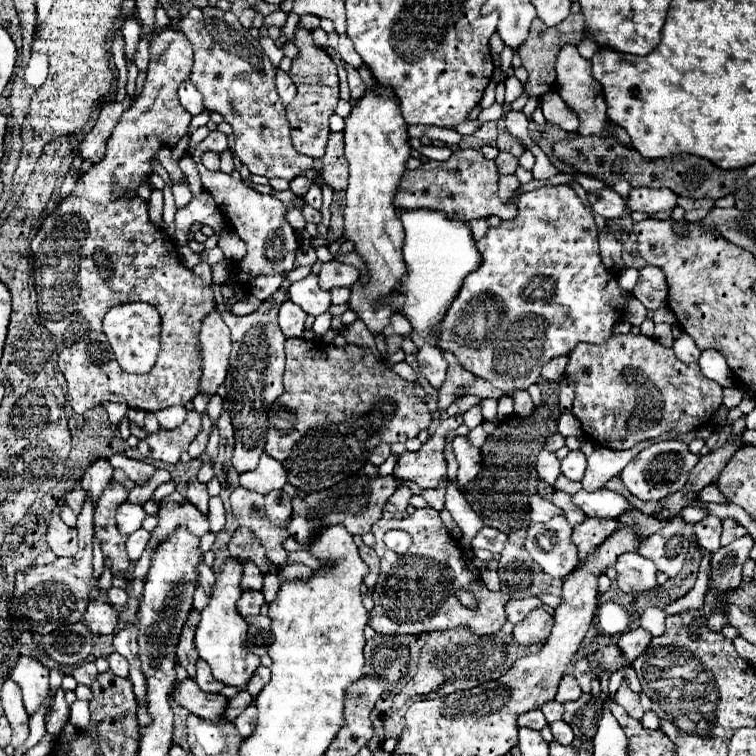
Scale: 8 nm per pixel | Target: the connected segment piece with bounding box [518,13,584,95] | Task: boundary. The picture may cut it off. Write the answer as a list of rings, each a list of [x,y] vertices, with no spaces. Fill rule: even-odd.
[[[570,13],[562,23],[554,25],[554,27],[546,27],[546,23],[542,23],[542,19],[538,19],[538,17],[532,21],[528,39],[518,47],[518,55],[522,57],[522,65],[528,71],[528,81],[524,87],[530,95],[544,95],[548,91],[554,91],[554,79],[556,79],[554,61],[556,61],[558,47],[562,47],[566,43],[576,45],[582,39],[582,27],[584,27],[584,15],[582,13],[576,13],[576,15]]]

